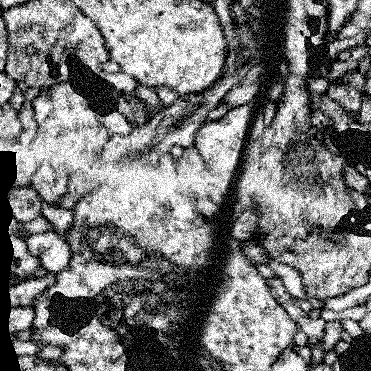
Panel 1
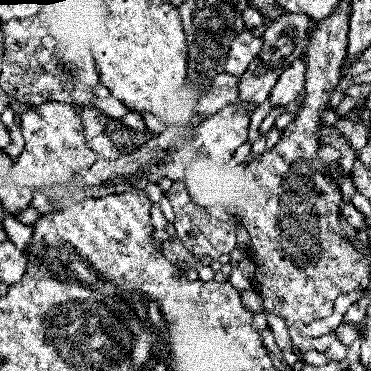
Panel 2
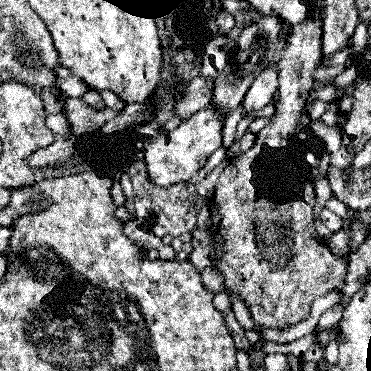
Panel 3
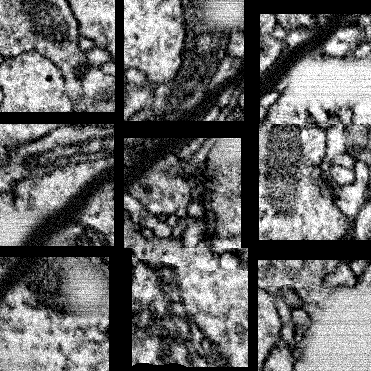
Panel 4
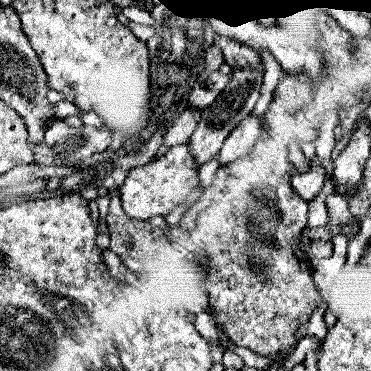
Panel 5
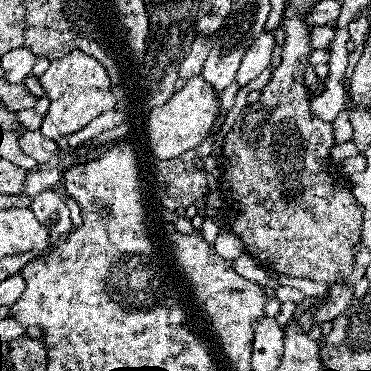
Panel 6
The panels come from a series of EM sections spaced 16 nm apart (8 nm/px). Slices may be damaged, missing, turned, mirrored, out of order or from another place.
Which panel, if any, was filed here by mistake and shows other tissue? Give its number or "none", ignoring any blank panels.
none

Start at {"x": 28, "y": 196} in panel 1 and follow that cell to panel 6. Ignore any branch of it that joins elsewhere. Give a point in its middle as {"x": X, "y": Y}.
{"x": 9, "y": 178}

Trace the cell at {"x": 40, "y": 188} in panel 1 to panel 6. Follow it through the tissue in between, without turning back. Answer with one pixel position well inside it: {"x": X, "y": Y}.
{"x": 35, "y": 145}

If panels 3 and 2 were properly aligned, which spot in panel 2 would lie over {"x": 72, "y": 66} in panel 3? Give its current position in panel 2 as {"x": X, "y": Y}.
{"x": 113, "y": 86}

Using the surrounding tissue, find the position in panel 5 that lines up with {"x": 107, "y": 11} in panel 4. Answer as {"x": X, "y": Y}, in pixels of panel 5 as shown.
{"x": 77, "y": 67}

